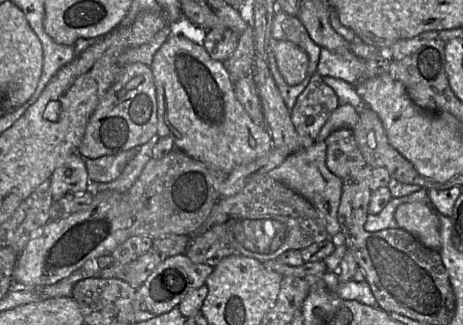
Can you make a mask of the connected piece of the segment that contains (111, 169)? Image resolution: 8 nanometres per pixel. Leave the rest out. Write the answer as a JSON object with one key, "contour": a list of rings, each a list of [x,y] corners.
{"contour":[[[139,148],[102,156],[97,159],[84,159],[91,182],[109,183],[120,177],[127,164],[137,155]]]}

